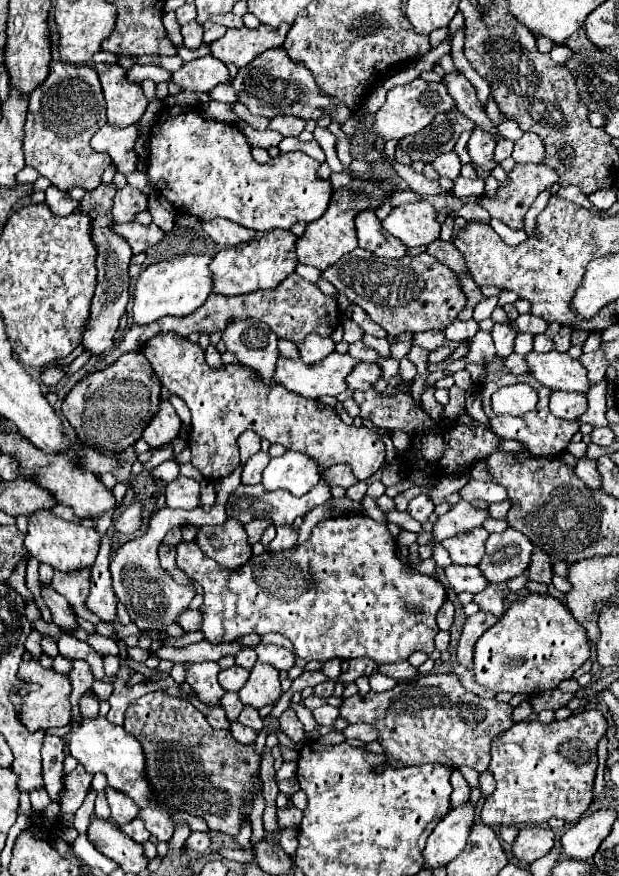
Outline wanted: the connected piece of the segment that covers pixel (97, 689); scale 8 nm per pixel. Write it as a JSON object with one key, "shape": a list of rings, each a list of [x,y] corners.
{"shape":[[[97,679],[93,681],[92,689],[96,693],[100,702],[108,701],[113,692],[112,684],[102,682]]]}

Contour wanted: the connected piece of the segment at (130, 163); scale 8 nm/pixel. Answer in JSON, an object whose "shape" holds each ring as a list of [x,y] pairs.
{"shape":[[[105,124],[91,140],[91,148],[97,152],[107,152],[117,166],[121,174],[129,174],[135,170],[137,164],[137,154],[133,150],[135,140],[139,136],[137,126],[127,126],[127,128],[115,128],[111,124]]]}

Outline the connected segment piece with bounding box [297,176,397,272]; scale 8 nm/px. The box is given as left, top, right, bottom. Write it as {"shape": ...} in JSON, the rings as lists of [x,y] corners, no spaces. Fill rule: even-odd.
{"shape":[[[353,176],[349,186],[339,188],[339,190],[333,192],[333,198],[331,198],[331,204],[329,204],[327,212],[319,220],[307,224],[305,236],[301,236],[297,240],[297,258],[299,258],[299,262],[315,266],[317,270],[323,272],[325,268],[335,264],[339,258],[343,258],[345,254],[355,250],[357,248],[355,216],[365,208],[377,210],[381,204],[385,204],[389,200],[389,194],[395,192],[395,190],[397,190],[397,184],[393,184],[393,182]]]}

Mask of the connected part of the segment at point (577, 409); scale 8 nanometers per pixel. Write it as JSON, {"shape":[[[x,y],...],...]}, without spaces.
{"shape":[[[551,392],[549,410],[555,412],[555,416],[565,420],[577,420],[587,410],[587,396],[575,394],[575,392]]]}

